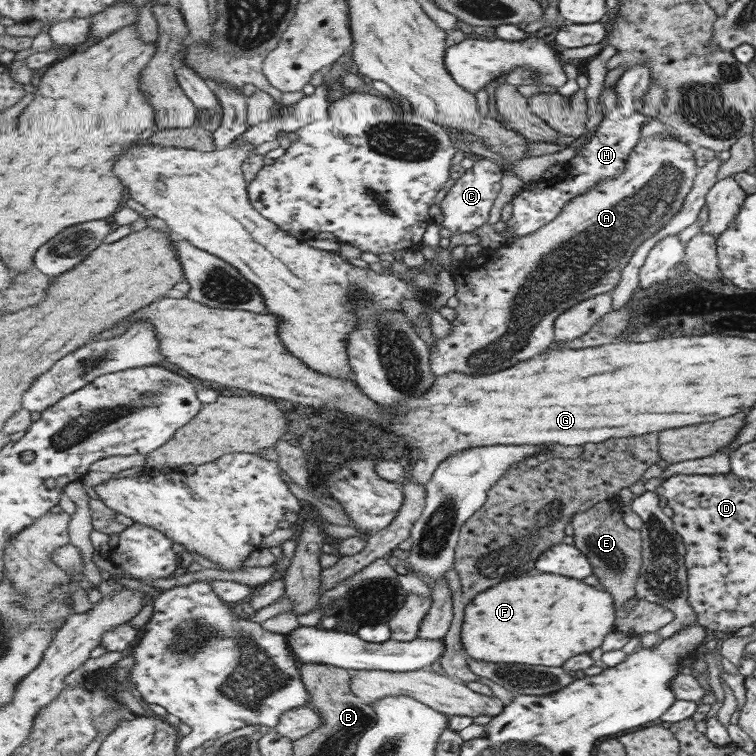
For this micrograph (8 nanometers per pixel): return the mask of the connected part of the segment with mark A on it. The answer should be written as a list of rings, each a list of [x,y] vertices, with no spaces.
[[[655,133],[655,136],[642,138],[631,154],[630,162],[627,164],[627,170],[623,172],[623,176],[617,176],[615,179],[603,179],[597,190],[591,190],[591,192],[579,196],[571,204],[567,204],[567,208],[564,208],[557,219],[543,225],[539,231],[511,239],[511,242],[502,249],[484,249],[479,257],[462,259],[454,271],[450,273],[455,282],[455,295],[458,299],[457,306],[453,308],[455,318],[449,321],[452,325],[451,331],[443,338],[433,336],[433,342],[429,345],[429,350],[431,350],[431,358],[429,358],[431,360],[431,372],[435,376],[449,374],[449,372],[463,372],[463,374],[469,374],[469,376],[493,374],[493,372],[501,372],[505,368],[511,368],[511,366],[515,366],[521,360],[529,360],[531,356],[537,356],[537,354],[541,354],[541,352],[553,347],[556,342],[554,326],[559,316],[584,300],[603,293],[611,294],[621,282],[623,270],[629,265],[631,257],[639,246],[648,238],[651,238],[653,234],[661,231],[673,217],[683,210],[683,204],[685,204],[687,196],[691,193],[691,185],[694,183],[693,178],[696,178],[695,174],[697,174],[692,147],[689,141],[683,144],[675,136],[669,136],[669,133]]]

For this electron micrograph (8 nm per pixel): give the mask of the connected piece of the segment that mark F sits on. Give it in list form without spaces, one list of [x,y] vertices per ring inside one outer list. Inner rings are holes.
[[[531,570],[519,576],[519,580],[507,580],[491,588],[489,592],[478,594],[466,605],[461,633],[462,644],[468,658],[485,662],[563,666],[569,658],[599,648],[603,640],[615,630],[617,612],[615,597],[607,590],[599,590],[567,576],[551,576],[539,570]]]

